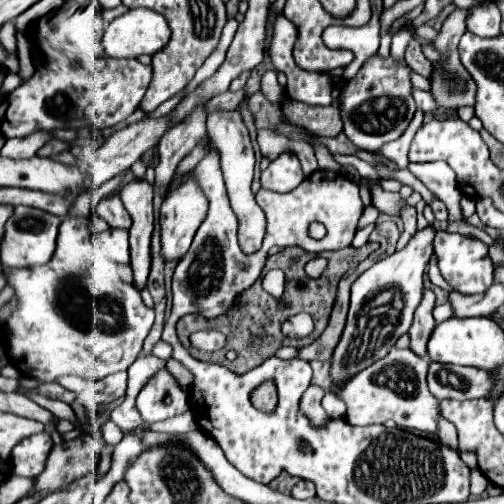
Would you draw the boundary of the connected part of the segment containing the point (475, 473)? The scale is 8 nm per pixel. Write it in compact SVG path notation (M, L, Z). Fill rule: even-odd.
M478 468L472 470L472 478L470 478L470 492L472 496L480 496L488 486L488 478L484 478L484 474L480 474Z

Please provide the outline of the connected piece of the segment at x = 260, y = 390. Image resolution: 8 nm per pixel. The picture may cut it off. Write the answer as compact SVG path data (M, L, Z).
M262 382L256 390L252 390L252 404L260 412L272 412L276 408L278 394L276 394L276 384L272 382Z

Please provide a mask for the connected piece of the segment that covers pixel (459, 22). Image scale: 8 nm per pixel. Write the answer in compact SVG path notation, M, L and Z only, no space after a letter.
M454 10L442 24L440 32L432 40L432 46L440 50L440 62L432 62L432 76L430 76L430 94L434 96L434 102L438 104L440 110L456 112L462 106L474 106L476 104L476 82L472 82L472 76L460 62L458 54L458 40L466 30L464 24L464 14L466 10Z

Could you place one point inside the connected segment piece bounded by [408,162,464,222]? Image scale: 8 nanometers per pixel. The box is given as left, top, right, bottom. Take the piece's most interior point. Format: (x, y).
(436, 176)

